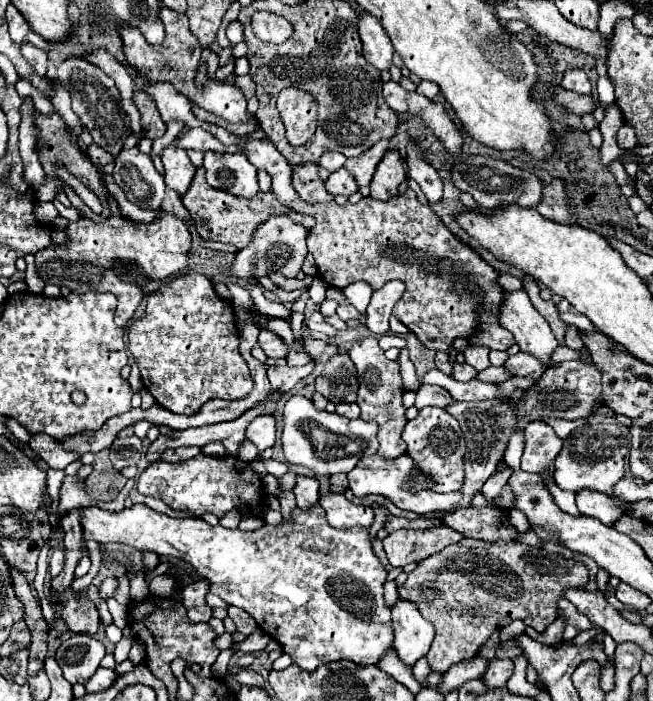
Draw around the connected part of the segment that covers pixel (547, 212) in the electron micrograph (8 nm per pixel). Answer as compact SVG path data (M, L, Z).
M553 179L551 185L547 185L543 189L543 197L541 197L539 205L535 205L535 209L547 219L573 225L573 217L567 209L567 197L565 197L565 187L563 187L561 179Z

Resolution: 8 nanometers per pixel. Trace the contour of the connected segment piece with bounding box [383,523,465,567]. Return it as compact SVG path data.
M445 523L425 531L399 529L383 539L383 549L391 567L405 567L441 551L451 543L461 541L463 537L463 533L457 533Z

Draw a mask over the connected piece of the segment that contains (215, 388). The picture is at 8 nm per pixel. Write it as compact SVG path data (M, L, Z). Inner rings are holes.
M183 273L171 281L167 281L161 291L155 291L147 297L145 301L145 311L141 315L141 319L137 319L131 327L129 327L129 351L131 355L135 357L137 365L139 365L139 371L141 371L141 379L143 379L143 385L145 389L155 397L157 405L169 409L171 413L179 413L179 415L193 415L197 413L197 409L201 409L201 405L205 405L207 401L211 399L239 399L239 397L245 397L251 389L253 389L253 381L251 381L251 375L249 375L249 367L245 363L245 359L241 357L239 353L239 331L237 331L237 321L235 321L235 311L233 311L233 305L231 301L227 299L221 299L215 289L213 289L213 283L205 277L205 275L197 275L197 273Z

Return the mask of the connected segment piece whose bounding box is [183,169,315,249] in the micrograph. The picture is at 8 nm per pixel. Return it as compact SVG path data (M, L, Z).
M197 169L193 181L191 181L191 191L187 191L183 195L183 205L187 207L187 211L191 213L191 217L197 221L197 233L203 239L213 239L213 241L223 241L223 243L233 243L233 245L241 245L241 249L245 245L249 245L249 241L253 239L253 229L257 229L257 225L265 223L271 215L291 215L295 222L303 225L306 229L311 229L315 225L315 219L309 215L296 213L281 205L281 201L277 201L277 197L269 191L263 193L259 191L255 197L251 199L243 199L243 197L233 197L225 191L213 189L207 181L205 181L205 171Z

